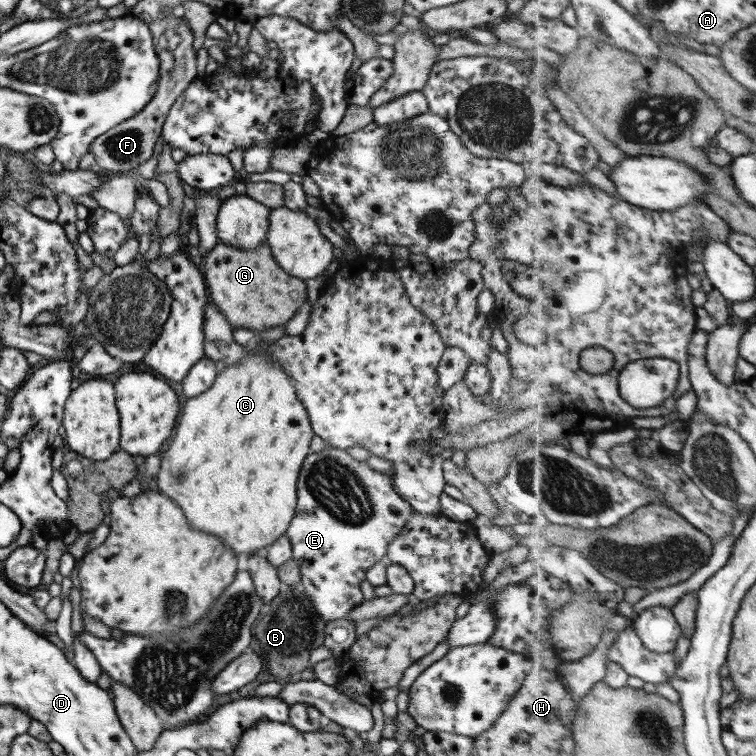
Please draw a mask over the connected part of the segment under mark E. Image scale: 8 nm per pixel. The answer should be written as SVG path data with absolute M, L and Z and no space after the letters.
M326 446L318 452L309 452L299 469L296 486L296 506L293 518L284 533L291 544L291 559L299 566L299 587L311 600L323 622L343 618L351 608L363 602L359 582L367 568L384 561L385 550L411 518L411 505L393 490L387 472L377 472L365 461L349 456L346 449Z

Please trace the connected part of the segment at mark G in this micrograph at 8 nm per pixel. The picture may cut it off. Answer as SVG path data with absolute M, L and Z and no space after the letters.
M217 238L216 246L199 258L202 277L208 291L208 298L225 318L232 329L249 329L255 333L266 329L285 325L296 313L308 297L305 284L297 278L285 273L274 260L272 252L265 243L253 251L241 251L223 245Z

